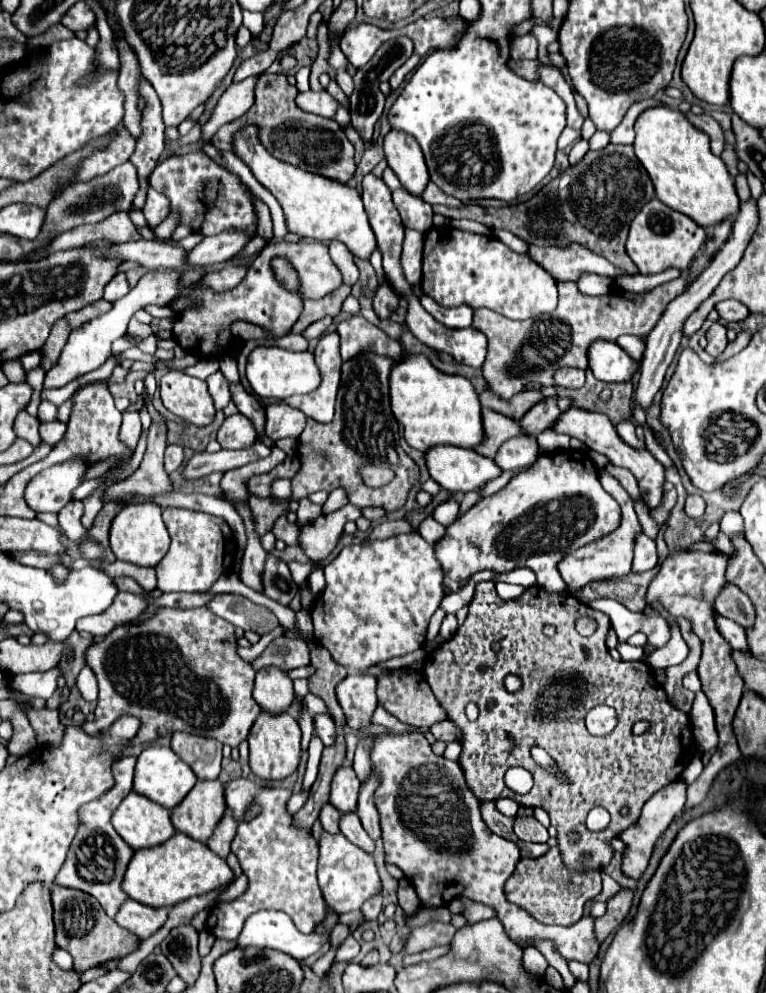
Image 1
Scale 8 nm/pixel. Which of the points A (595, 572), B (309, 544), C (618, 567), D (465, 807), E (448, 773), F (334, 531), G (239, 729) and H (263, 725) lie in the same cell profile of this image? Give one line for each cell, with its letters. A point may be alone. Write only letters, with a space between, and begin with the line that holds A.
A C
B F
D E
G
H

